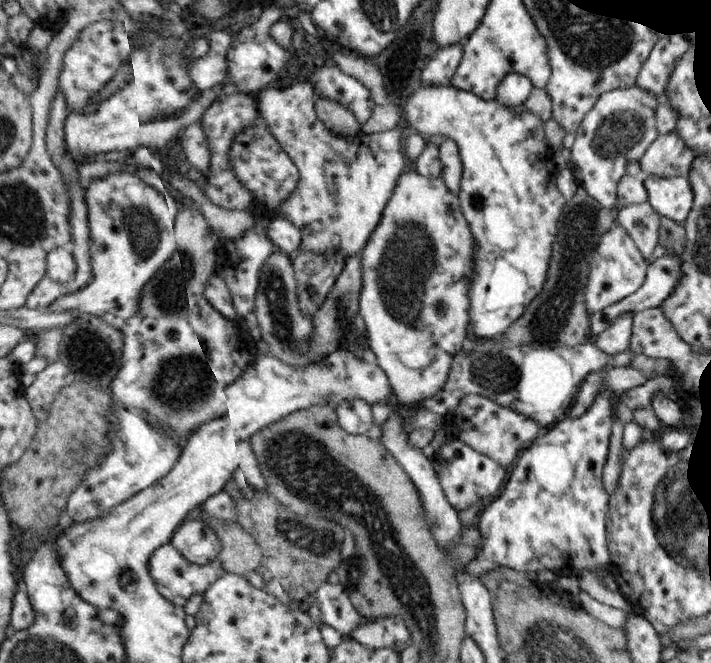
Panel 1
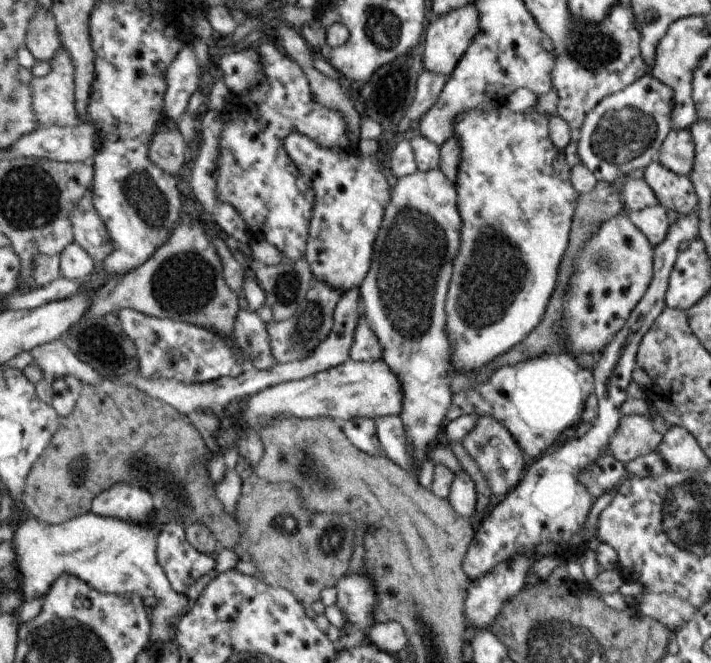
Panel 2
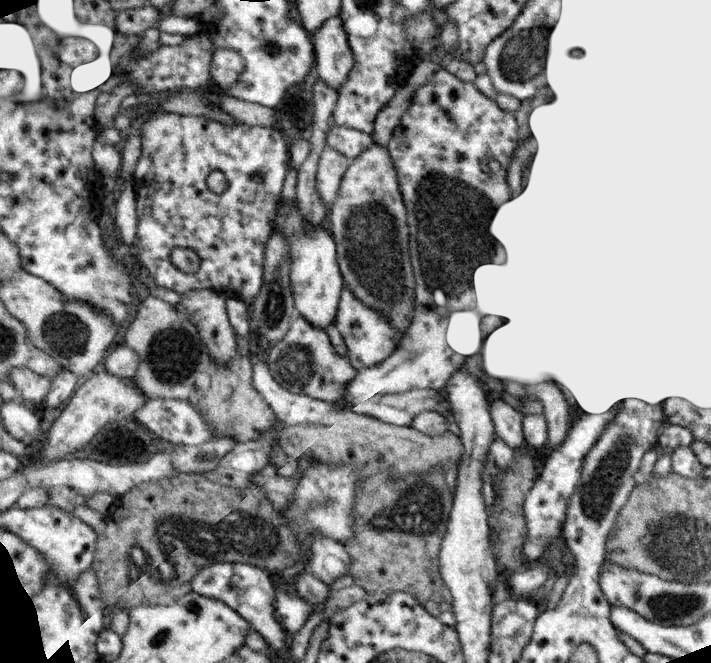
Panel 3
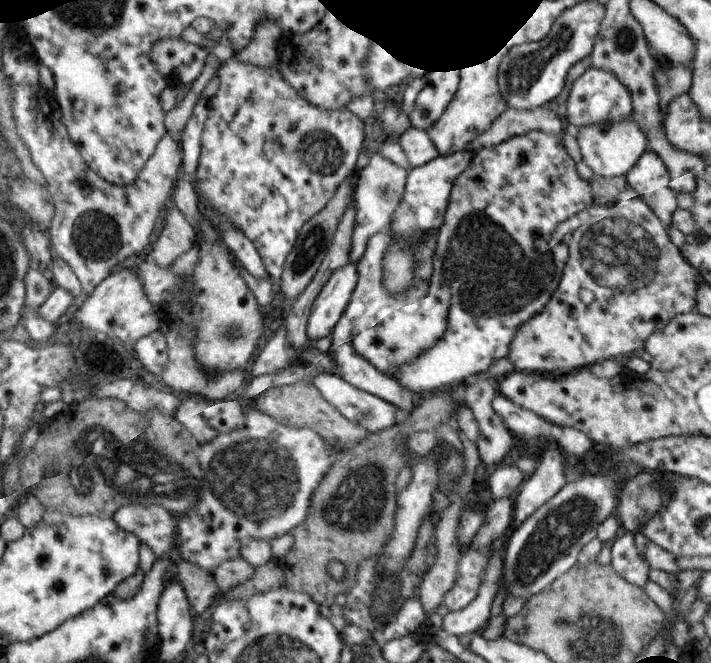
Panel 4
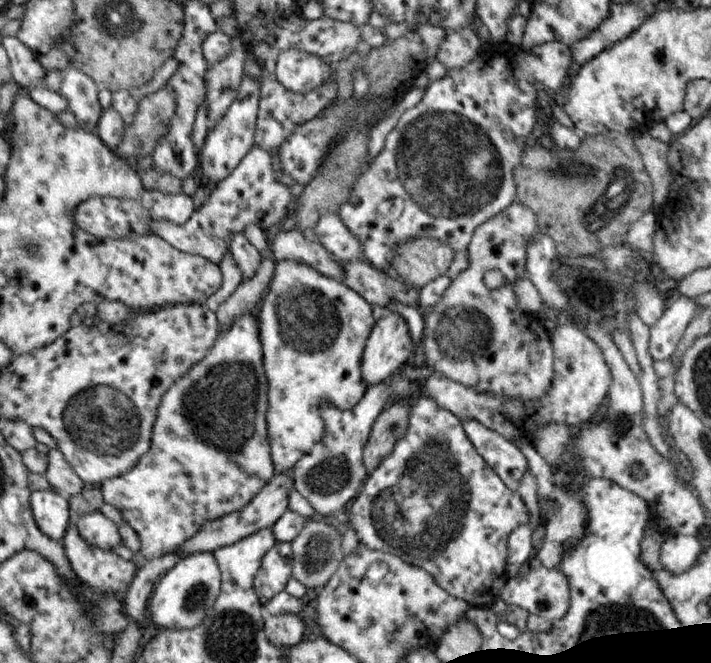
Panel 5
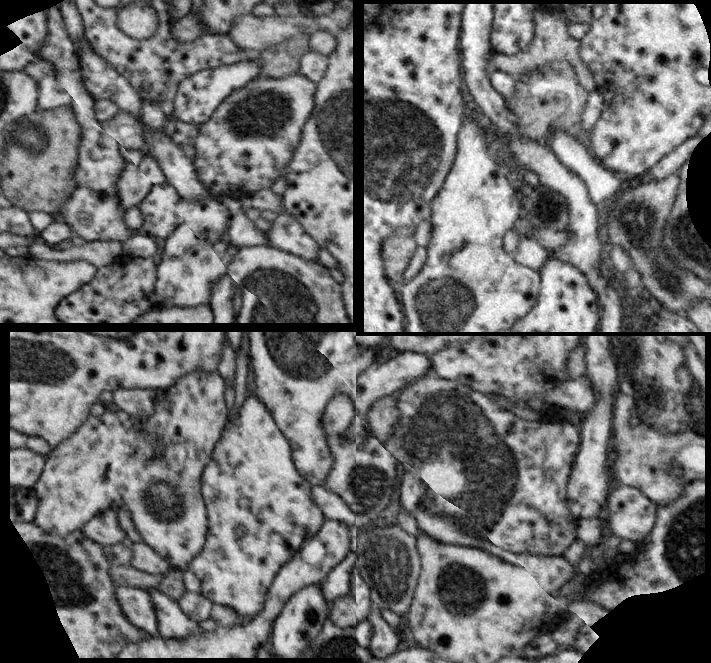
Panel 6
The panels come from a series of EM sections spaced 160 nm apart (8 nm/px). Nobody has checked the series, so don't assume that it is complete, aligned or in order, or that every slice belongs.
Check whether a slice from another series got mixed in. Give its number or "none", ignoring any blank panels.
none

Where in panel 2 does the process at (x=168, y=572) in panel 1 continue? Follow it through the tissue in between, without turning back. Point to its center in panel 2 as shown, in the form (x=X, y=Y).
(x=185, y=566)

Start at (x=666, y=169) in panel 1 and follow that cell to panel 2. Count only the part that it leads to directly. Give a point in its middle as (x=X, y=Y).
(x=677, y=153)

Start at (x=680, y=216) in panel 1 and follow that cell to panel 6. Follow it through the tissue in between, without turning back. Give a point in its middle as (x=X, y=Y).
(x=136, y=606)

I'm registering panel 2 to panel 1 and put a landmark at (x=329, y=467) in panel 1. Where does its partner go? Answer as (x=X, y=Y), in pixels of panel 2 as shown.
(x=328, y=474)

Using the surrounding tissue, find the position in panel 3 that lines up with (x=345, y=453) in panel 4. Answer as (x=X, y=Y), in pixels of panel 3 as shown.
(x=394, y=455)

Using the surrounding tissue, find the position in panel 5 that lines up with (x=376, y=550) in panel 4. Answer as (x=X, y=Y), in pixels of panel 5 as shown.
(x=326, y=104)

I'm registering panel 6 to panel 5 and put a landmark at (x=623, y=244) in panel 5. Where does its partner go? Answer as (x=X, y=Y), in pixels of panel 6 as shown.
(x=577, y=150)

